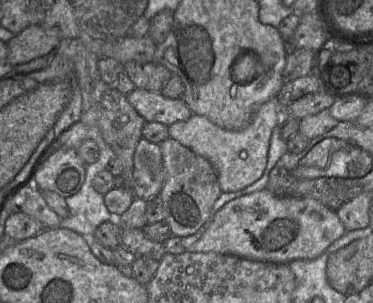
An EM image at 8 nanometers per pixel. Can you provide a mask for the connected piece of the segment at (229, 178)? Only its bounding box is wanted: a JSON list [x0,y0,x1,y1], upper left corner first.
[168,97,283,192]

